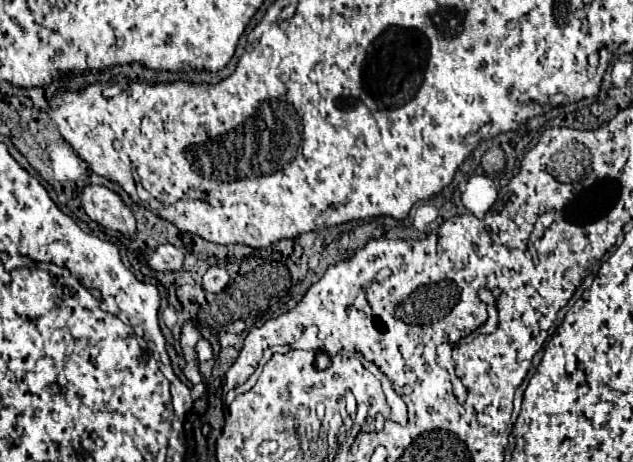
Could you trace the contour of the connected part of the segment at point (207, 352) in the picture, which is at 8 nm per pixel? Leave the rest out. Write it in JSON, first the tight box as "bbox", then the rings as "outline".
{"bbox":[195,338,213,362],"outline":[[[201,338],[201,340],[195,344],[195,354],[197,354],[197,360],[199,360],[199,362],[211,360],[211,358],[213,358],[213,346],[211,346],[211,342],[207,342],[207,340]]]}

